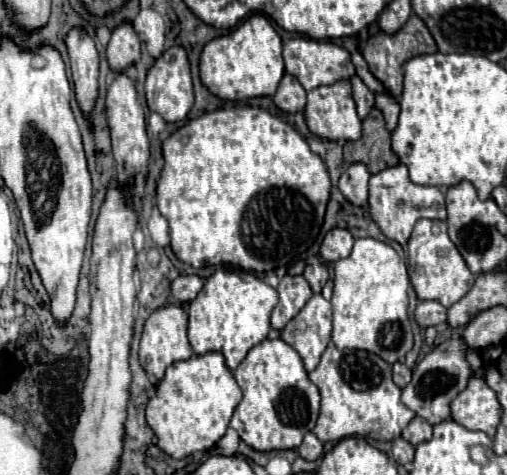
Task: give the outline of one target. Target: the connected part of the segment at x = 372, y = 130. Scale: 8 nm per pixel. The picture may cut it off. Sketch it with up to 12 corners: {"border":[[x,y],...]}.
{"border":[[379,109],[363,121],[363,139],[343,147],[345,163],[369,173],[399,165]]}

